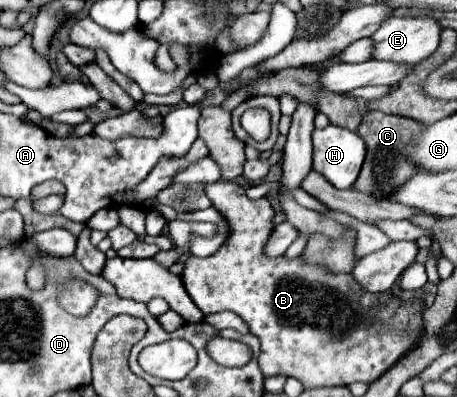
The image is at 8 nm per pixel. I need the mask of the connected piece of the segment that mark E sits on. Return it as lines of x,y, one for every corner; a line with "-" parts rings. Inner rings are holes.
418,16
418,18
386,18
382,26
370,36
374,42
372,48
372,58
374,60
386,60
386,62
396,62
396,64
408,64
414,66
428,58
438,42
440,42
440,26
436,20
428,16

